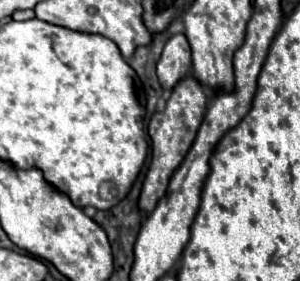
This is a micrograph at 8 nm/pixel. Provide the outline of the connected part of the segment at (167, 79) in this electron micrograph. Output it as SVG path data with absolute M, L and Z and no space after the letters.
M175 33L167 39L161 59L157 63L159 83L165 89L169 89L173 87L173 83L177 83L177 79L181 79L181 75L189 75L189 71L191 71L191 47L183 33Z

